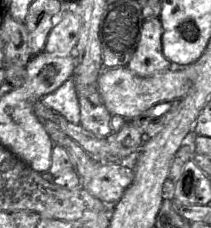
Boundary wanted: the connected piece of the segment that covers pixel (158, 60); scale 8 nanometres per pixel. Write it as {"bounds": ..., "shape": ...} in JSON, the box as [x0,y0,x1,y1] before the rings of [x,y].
{"bounds":[127,18,173,77],"shape":[[[159,18],[145,19],[138,48],[127,68],[140,77],[152,77],[173,65],[163,54],[163,26]]]}

